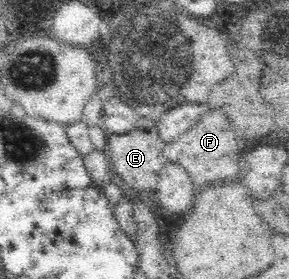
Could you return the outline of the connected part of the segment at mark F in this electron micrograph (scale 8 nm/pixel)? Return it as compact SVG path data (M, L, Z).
M214 109L206 113L190 131L186 131L180 139L168 143L162 151L162 155L172 163L182 165L190 177L192 183L214 183L218 179L232 179L236 177L240 165L240 151L236 147L236 133L230 125L230 119L224 111Z

